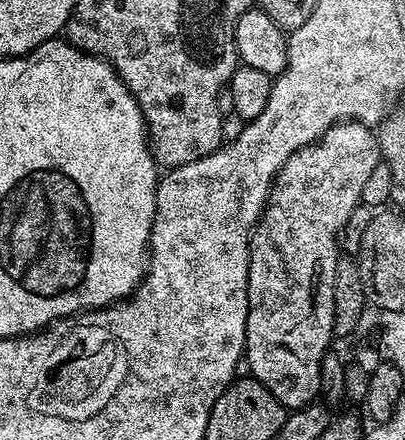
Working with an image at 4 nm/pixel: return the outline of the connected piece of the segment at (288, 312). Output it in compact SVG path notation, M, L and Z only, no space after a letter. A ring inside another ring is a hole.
M340 121L315 143L295 151L271 185L267 208L251 239L245 367L288 409L308 407L320 398L323 357L328 354L331 339L336 338L333 289L343 228L355 207L362 204L365 181L380 162L376 132L366 123Z

